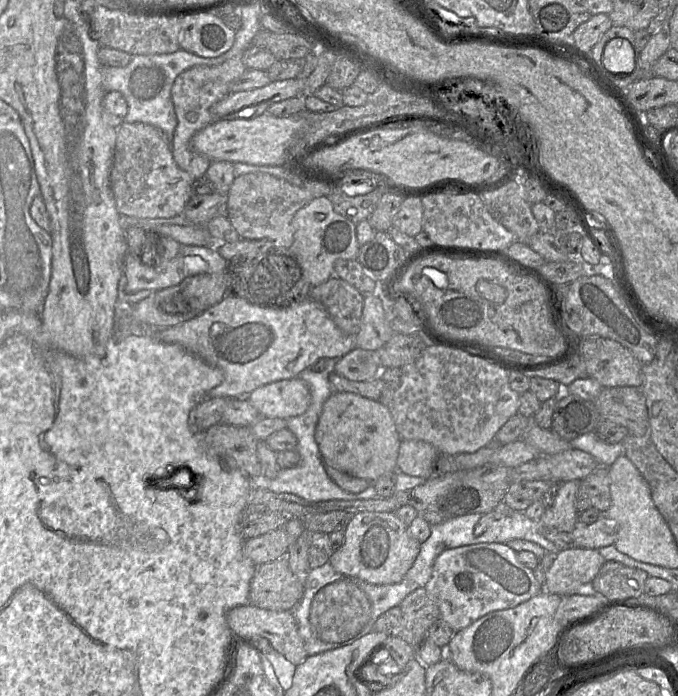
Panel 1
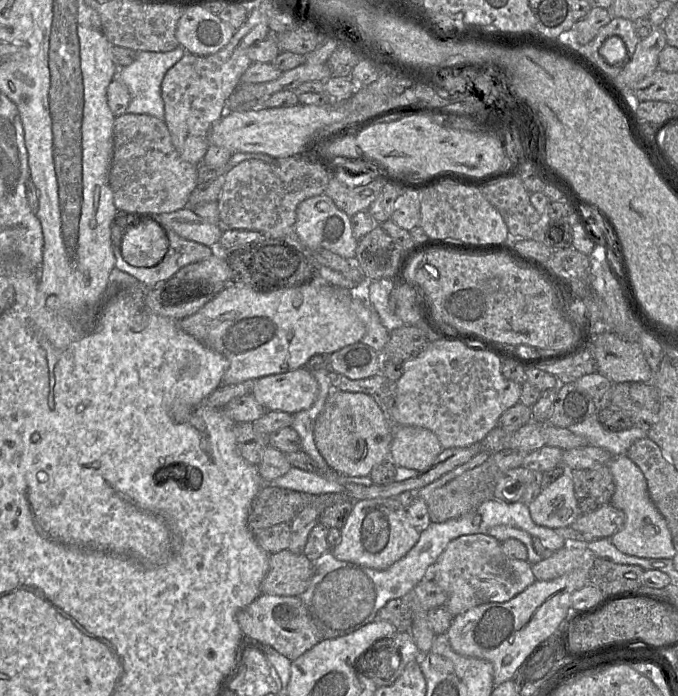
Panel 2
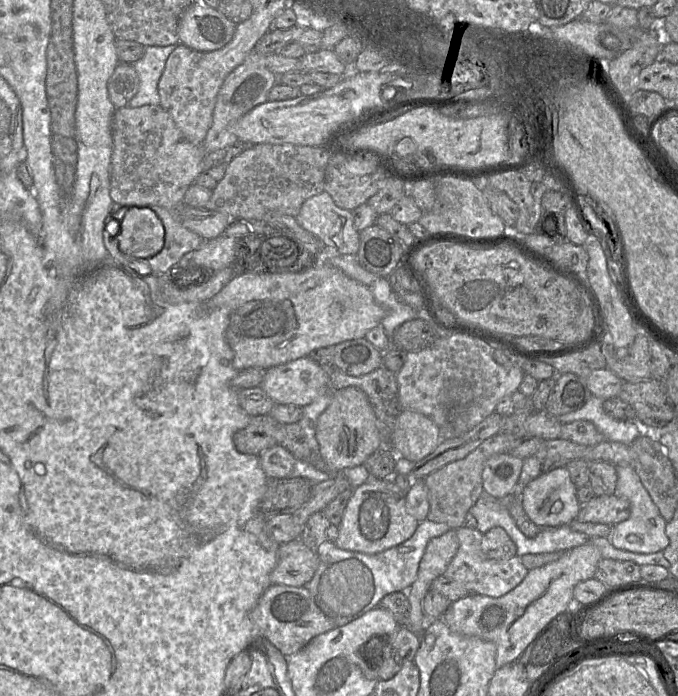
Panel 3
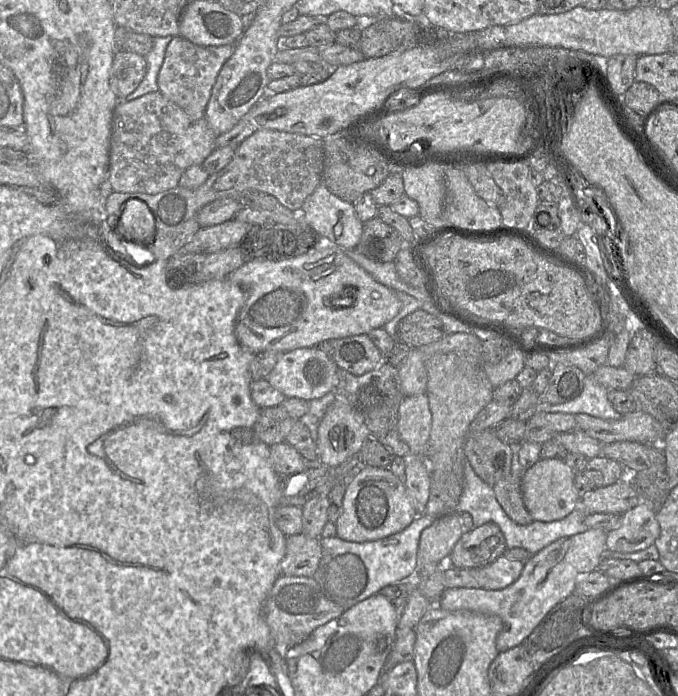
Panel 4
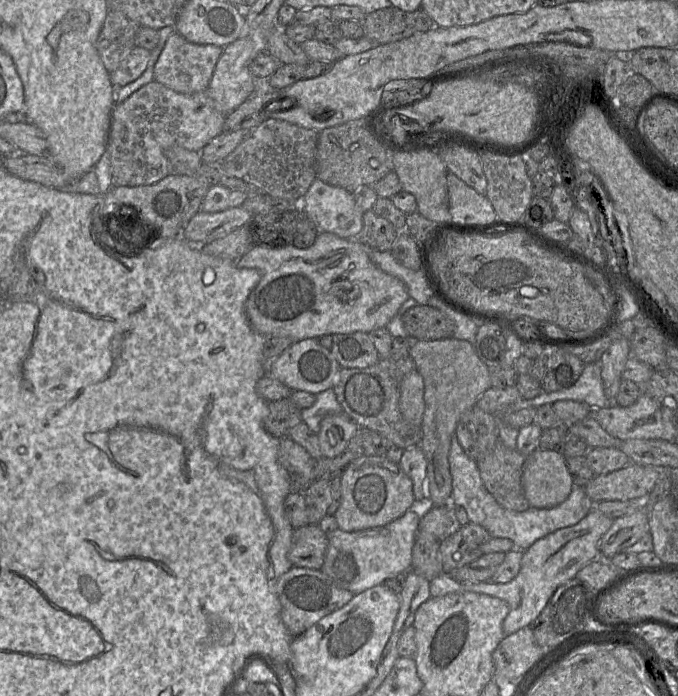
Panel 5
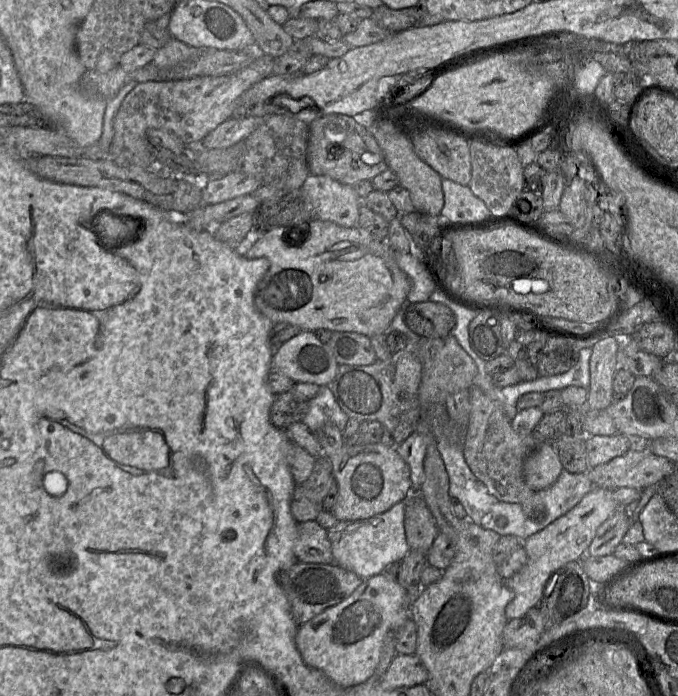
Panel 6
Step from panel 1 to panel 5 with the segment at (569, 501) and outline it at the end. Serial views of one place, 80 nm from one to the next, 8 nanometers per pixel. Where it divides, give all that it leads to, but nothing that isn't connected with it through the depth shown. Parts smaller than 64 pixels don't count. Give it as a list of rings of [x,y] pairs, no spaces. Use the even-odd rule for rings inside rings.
[[[539,447],[525,458],[522,487],[530,507],[547,509],[561,504],[569,497],[573,484],[562,454]]]

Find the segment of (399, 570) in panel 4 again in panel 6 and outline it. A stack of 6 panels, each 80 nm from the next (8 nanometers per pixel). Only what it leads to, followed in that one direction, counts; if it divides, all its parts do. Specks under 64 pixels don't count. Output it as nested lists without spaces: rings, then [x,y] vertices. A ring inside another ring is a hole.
[[[400,502],[377,516],[354,521],[338,521],[327,530],[335,564],[354,572],[362,580],[381,574],[393,563],[402,561],[410,548],[404,526],[405,502]]]

